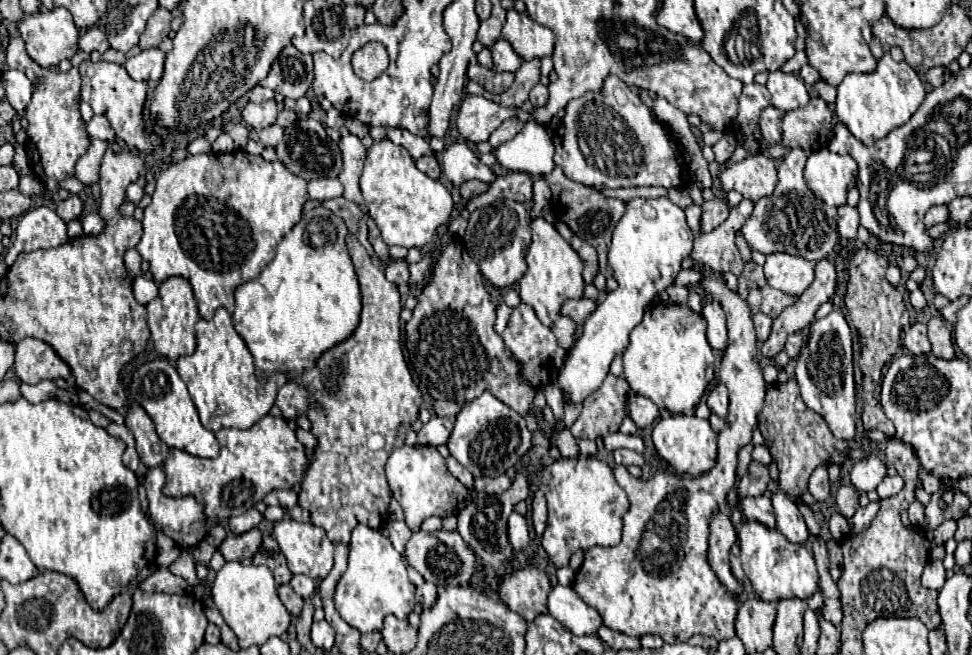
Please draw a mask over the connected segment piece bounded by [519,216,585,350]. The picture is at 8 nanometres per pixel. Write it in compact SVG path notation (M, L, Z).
M537 216L531 220L529 224L531 230L531 246L529 252L525 256L527 260L527 272L523 274L523 278L519 280L519 296L521 302L533 306L537 318L545 324L551 326L553 332L557 334L557 340L563 348L571 348L573 344L573 320L569 318L561 318L559 308L565 300L569 298L581 298L583 296L583 278L581 278L581 270L583 270L583 262L579 260L577 252L571 248L571 244L555 230L553 224L549 224L543 216Z

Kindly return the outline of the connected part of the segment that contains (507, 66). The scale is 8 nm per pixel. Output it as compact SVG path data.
M499 38L491 46L491 56L493 56L493 68L497 72L515 72L521 64L521 56L517 56L513 46L505 38Z

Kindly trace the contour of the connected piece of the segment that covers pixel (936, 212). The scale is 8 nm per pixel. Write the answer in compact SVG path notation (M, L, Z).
M943 204L943 206L935 206L935 208L931 208L929 212L927 212L927 216L925 216L925 226L929 228L929 226L933 226L933 224L941 224L941 222L947 222L949 220L949 210L947 210L947 206Z

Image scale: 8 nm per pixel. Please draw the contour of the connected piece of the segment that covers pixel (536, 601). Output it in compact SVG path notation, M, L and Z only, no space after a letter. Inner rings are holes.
M529 564L517 568L499 578L497 594L513 612L521 614L525 620L535 620L547 614L547 596L551 592L551 580L545 570Z

